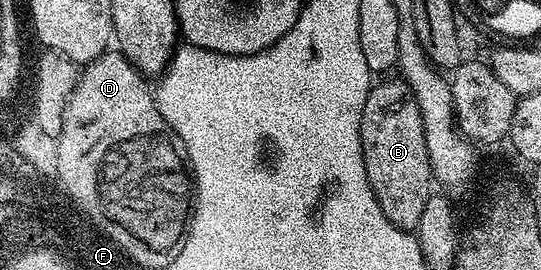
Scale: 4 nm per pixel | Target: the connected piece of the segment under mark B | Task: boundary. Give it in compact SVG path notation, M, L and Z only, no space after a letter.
M394 78L370 87L363 106L361 145L363 166L367 166L367 182L375 192L379 210L387 214L387 222L415 230L419 227L419 218L423 218L423 206L427 206L427 198L431 195L429 184L434 183L434 178L429 166L423 118L413 91L404 80Z

